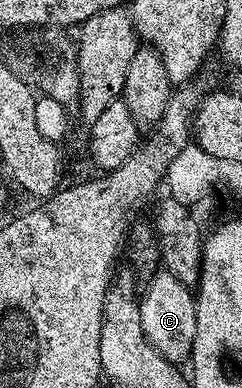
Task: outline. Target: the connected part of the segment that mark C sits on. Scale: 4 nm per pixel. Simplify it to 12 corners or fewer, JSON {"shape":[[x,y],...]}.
{"shape":[[170,272],[139,297],[142,330],[159,356],[192,355],[196,297]]}

